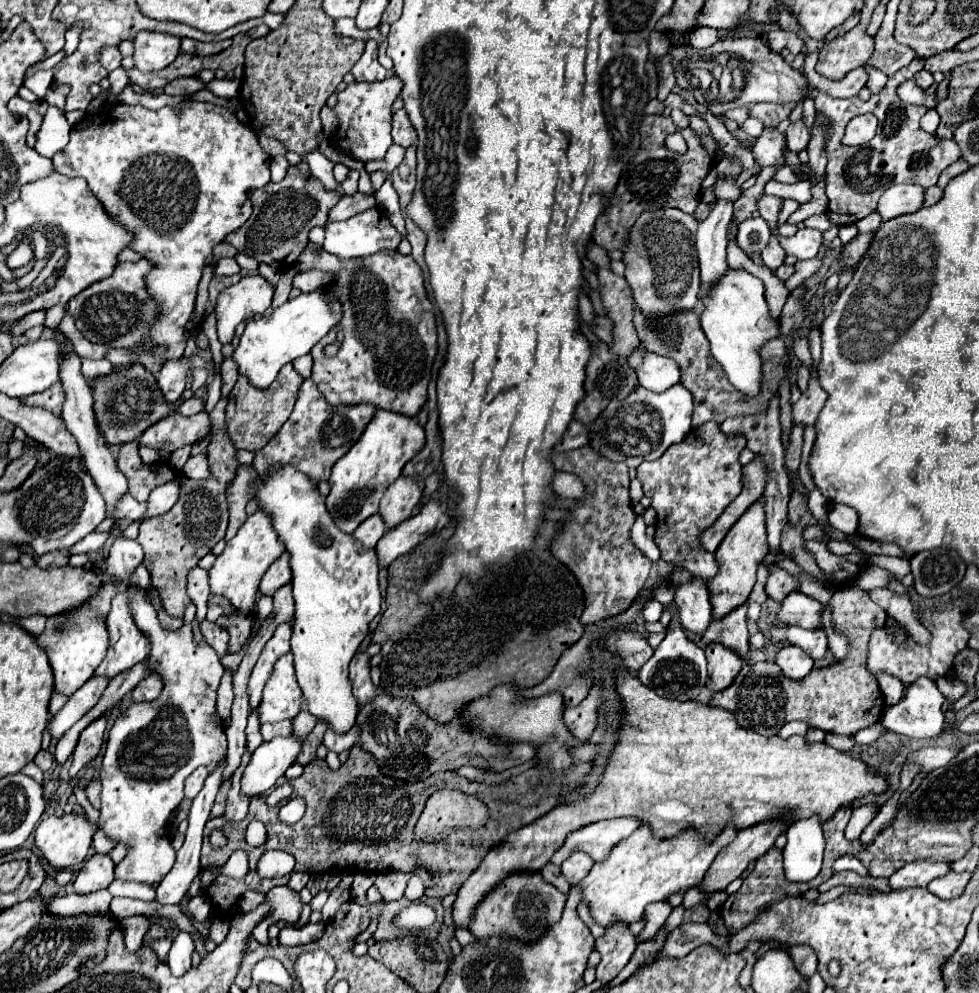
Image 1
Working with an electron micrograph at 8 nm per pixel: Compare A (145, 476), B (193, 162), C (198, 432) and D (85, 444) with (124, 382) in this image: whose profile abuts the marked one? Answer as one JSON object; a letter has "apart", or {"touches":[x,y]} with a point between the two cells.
{"A":{"touches":[129,440]},"B":{"touches":[140,366]},"C":{"touches":[157,420]},"D":{"touches":[95,415]}}

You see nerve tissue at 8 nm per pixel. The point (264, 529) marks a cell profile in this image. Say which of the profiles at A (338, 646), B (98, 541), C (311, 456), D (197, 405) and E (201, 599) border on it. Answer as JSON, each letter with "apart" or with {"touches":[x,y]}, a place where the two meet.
{"A":{"touches":[272,529]},"B":"apart","C":"apart","D":"apart","E":{"touches":[209,582]}}

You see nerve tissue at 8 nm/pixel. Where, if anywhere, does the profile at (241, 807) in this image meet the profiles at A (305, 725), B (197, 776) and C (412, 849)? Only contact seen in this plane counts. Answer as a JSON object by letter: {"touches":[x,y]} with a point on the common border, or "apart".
{"A":"apart","B":"apart","C":{"touches":[238,820]}}

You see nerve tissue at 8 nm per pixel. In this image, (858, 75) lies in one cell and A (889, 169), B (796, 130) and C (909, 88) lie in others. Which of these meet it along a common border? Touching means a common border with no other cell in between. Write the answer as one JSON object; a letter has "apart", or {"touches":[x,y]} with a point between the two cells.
{"A":{"touches":[834,97]},"B":"apart","C":"apart"}

